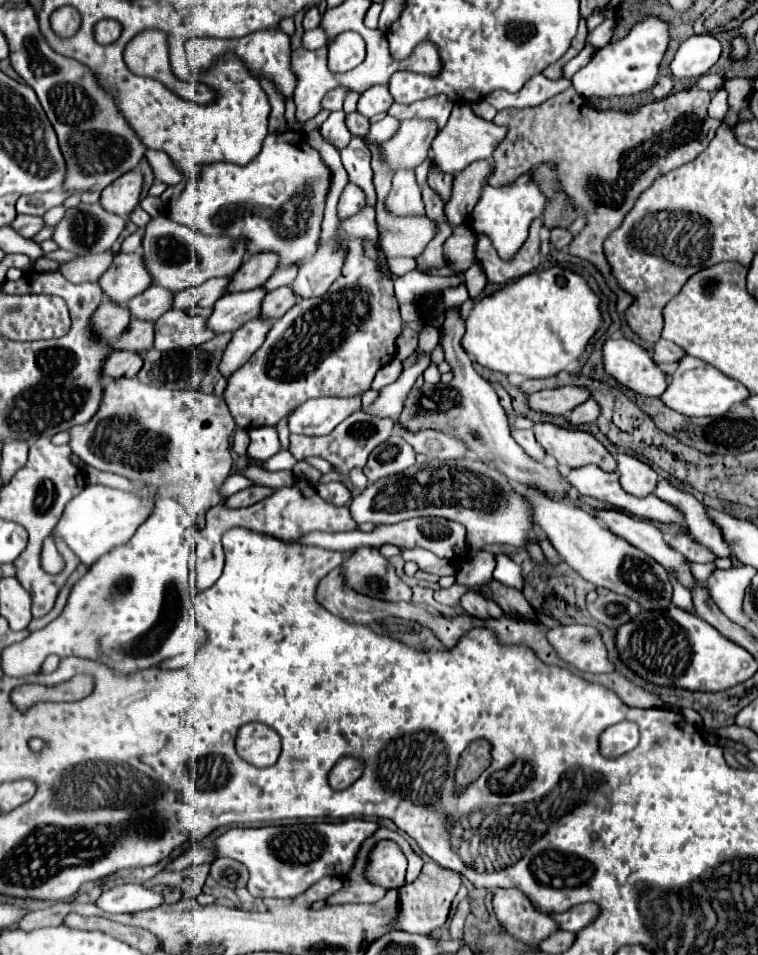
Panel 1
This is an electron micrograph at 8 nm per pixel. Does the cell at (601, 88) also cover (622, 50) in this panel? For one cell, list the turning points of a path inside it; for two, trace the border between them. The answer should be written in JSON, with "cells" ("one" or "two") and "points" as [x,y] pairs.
{"cells":"one","points":[[609,69]]}

